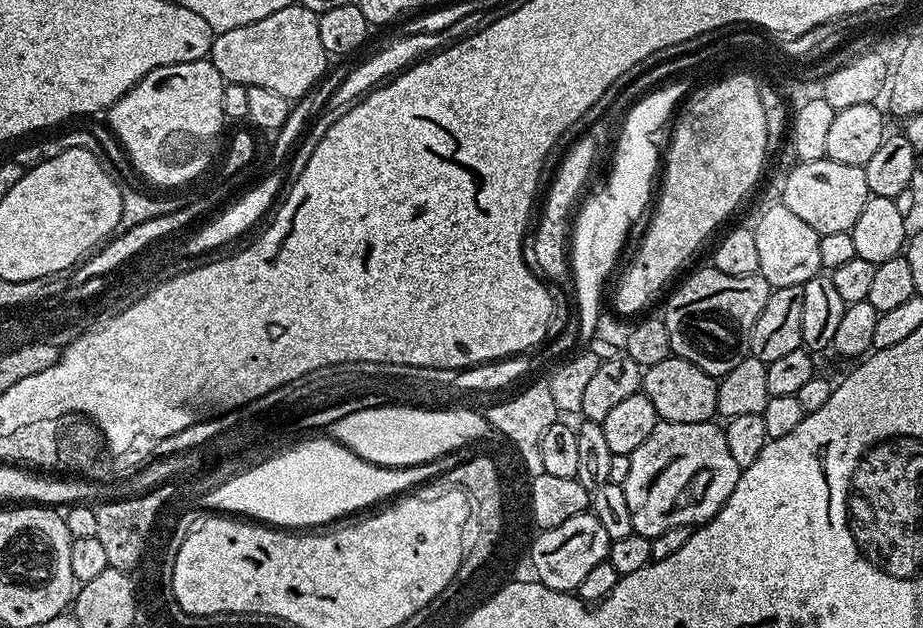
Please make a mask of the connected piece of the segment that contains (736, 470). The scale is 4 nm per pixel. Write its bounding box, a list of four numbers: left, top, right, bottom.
[624,420,742,537]

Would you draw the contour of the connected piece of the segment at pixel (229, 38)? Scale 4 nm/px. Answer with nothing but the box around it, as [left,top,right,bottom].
[210,2,330,102]

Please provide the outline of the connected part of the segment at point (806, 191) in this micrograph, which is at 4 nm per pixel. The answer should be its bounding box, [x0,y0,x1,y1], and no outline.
[782,158,870,236]

